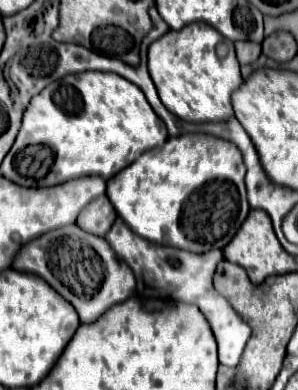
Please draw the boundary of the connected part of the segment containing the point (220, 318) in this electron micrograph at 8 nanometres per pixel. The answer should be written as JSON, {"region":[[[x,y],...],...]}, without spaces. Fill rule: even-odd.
{"region":[[[120,218],[112,224],[112,228],[108,230],[108,234],[104,238],[112,246],[112,250],[132,268],[136,280],[140,282],[138,288],[140,288],[142,296],[172,298],[172,300],[178,300],[184,304],[198,306],[216,336],[220,364],[230,366],[230,368],[238,366],[244,346],[250,338],[250,326],[232,310],[232,306],[226,302],[226,298],[222,298],[212,286],[214,270],[218,266],[218,260],[222,260],[220,250],[210,250],[208,254],[192,254],[186,250],[170,248],[170,246],[158,246],[158,244],[152,244],[152,242],[136,236]]]}

